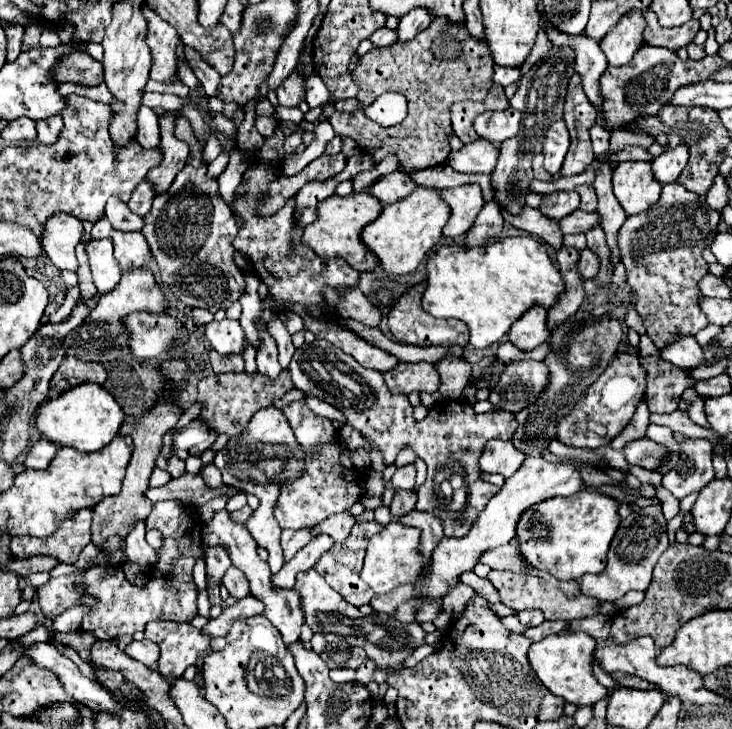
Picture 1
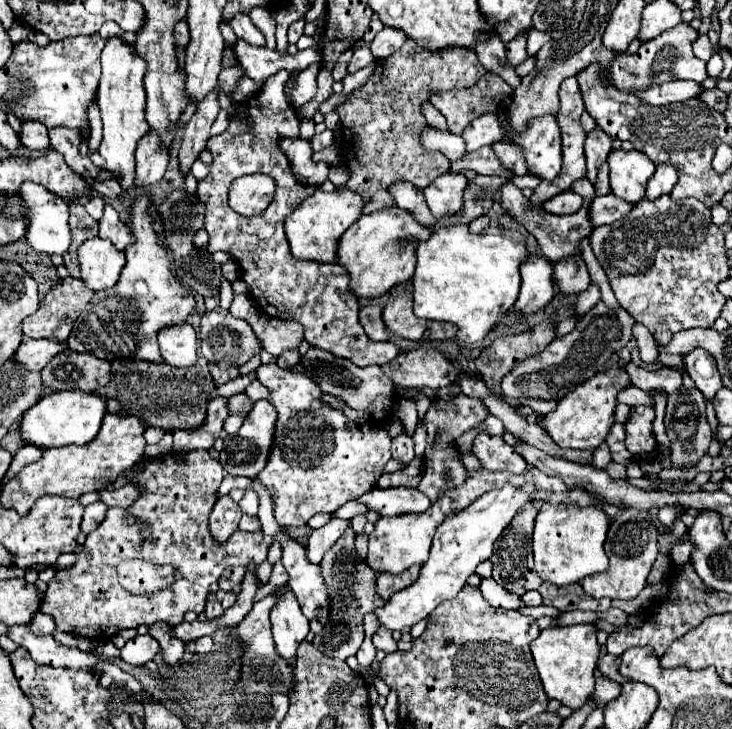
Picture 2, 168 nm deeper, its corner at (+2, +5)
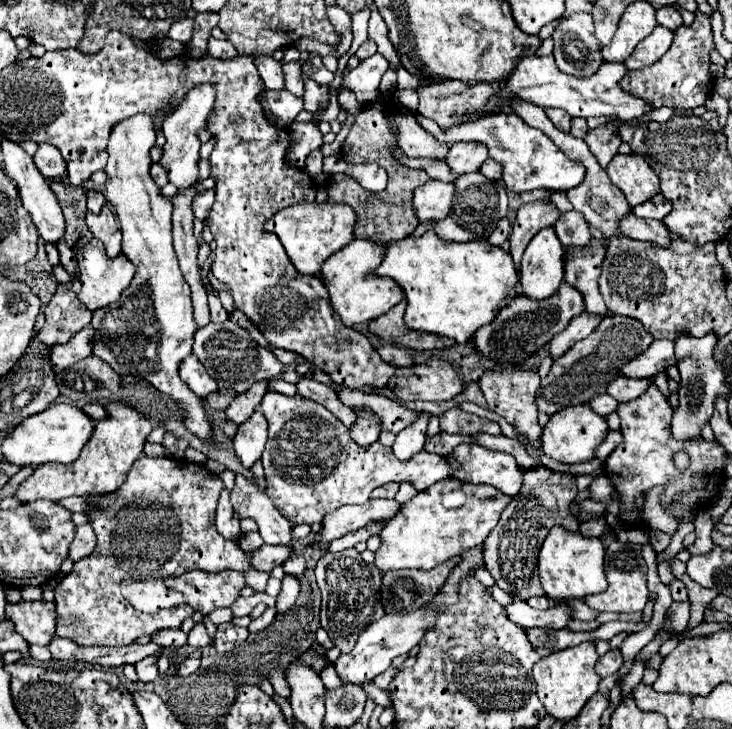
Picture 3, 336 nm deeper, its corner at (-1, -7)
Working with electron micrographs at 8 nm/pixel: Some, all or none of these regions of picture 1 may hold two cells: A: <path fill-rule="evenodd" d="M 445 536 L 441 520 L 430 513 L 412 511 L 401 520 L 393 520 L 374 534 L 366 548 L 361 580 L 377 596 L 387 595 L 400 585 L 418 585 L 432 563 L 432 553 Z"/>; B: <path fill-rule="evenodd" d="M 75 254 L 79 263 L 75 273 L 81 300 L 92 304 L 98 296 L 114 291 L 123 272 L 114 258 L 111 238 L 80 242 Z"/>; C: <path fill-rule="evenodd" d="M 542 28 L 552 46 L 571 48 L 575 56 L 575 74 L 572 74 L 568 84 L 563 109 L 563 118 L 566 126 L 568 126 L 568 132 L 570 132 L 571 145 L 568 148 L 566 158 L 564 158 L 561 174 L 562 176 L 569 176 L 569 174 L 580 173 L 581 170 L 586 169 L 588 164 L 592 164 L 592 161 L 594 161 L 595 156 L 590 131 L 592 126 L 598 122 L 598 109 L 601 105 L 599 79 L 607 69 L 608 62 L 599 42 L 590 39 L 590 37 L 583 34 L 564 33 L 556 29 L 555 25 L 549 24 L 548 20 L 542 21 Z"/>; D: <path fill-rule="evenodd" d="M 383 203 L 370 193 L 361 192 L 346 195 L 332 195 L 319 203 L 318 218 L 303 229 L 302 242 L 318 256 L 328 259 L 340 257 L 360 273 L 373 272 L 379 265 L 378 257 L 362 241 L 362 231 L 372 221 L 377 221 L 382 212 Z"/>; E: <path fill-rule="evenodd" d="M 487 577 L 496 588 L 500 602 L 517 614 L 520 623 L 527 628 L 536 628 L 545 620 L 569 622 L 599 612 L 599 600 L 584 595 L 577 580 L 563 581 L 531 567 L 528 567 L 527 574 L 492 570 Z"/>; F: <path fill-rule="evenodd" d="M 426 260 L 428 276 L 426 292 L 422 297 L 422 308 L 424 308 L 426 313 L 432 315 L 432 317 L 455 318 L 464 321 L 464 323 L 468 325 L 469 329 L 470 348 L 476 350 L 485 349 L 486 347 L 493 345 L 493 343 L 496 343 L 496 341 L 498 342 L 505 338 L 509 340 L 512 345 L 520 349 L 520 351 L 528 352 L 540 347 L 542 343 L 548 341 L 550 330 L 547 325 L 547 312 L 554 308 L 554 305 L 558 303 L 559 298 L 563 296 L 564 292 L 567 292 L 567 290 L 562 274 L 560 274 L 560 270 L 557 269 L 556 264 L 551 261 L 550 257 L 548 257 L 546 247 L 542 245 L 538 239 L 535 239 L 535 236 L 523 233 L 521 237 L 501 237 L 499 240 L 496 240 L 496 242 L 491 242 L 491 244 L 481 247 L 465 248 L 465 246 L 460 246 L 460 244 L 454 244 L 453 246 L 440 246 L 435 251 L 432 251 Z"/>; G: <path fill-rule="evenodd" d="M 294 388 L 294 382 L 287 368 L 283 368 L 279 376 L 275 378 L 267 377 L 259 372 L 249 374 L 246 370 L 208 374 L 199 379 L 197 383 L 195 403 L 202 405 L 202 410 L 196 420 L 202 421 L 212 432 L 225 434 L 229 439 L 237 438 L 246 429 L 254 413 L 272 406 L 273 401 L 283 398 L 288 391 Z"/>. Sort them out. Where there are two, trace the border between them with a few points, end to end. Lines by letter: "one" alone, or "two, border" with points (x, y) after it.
A: two, border (400, 521), (414, 526), (420, 532), (418, 555), (423, 563), (416, 576), (418, 582)
B: two, border (86, 243), (84, 250), (87, 255), (92, 281), (99, 295)
C: two, border (575, 72), (581, 77), (583, 92), (597, 109)
D: one
E: two, border (517, 614), (525, 609), (536, 608), (545, 619)
F: two, border (546, 312), (538, 304), (531, 307), (509, 329), (505, 336), (506, 338)
G: one

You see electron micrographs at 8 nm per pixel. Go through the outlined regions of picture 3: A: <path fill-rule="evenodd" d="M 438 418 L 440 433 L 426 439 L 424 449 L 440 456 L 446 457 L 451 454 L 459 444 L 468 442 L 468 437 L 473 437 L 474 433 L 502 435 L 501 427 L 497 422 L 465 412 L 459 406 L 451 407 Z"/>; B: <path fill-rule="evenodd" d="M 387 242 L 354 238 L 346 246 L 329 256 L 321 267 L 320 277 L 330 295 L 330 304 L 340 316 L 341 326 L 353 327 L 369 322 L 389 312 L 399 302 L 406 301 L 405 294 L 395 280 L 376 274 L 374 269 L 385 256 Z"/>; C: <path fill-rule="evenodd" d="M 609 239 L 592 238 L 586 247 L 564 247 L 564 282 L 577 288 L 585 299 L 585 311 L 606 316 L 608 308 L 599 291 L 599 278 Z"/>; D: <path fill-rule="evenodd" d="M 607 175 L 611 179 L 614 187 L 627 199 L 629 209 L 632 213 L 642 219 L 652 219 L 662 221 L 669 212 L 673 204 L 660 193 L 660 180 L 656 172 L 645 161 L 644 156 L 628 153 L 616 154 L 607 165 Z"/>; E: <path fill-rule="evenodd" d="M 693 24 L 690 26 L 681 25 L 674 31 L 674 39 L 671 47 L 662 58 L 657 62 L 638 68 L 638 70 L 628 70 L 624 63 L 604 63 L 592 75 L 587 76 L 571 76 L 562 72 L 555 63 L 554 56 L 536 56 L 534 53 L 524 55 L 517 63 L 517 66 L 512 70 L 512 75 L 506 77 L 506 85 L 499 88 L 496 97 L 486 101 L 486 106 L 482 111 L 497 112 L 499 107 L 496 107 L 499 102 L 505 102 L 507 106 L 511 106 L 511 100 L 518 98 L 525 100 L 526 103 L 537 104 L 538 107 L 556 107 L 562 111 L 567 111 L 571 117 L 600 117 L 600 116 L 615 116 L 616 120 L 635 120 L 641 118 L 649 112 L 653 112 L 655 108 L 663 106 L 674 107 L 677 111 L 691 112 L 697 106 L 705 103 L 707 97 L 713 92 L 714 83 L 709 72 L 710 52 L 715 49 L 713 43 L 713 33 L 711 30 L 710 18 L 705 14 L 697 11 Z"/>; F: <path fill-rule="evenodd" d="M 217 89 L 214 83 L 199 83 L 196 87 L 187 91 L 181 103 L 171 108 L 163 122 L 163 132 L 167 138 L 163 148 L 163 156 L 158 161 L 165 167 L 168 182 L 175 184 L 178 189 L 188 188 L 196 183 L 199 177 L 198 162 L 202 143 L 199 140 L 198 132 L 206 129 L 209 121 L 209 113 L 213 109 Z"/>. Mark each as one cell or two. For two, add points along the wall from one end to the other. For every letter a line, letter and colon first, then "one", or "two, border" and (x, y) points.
A: two, border (440, 432), (465, 434), (468, 436)
B: one
C: one
D: two, border (659, 193), (645, 200), (631, 208)
E: two, border (628, 70), (620, 79), (620, 87), (625, 92), (644, 99), (654, 108)
F: one

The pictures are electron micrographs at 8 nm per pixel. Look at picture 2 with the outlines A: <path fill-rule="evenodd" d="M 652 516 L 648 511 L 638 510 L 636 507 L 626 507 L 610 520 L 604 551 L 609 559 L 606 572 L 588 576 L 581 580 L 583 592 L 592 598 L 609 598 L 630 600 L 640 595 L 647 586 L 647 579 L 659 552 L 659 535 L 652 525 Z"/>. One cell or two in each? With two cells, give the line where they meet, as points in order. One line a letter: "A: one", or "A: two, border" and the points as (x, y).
A: one

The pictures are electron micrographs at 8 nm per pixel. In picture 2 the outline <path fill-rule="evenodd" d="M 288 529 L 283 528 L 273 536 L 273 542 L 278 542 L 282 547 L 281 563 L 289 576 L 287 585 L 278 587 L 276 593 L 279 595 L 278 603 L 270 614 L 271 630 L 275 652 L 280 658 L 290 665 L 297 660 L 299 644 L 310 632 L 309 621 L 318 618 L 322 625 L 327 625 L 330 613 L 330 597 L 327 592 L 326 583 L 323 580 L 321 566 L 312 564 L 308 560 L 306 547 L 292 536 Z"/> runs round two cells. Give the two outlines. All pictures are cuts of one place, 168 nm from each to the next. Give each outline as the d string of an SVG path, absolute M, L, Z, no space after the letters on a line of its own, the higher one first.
M283 528L273 536L273 542L278 542L282 547L281 563L289 576L287 587L296 595L302 614L306 616L308 621L312 618L318 618L322 625L327 625L330 613L330 597L323 580L321 566L312 564L308 560L306 547L299 540L292 538L288 531L288 529Z
M283 585L278 587L278 603L270 614L275 652L290 665L297 660L299 644L310 632L309 621L302 614L294 592Z

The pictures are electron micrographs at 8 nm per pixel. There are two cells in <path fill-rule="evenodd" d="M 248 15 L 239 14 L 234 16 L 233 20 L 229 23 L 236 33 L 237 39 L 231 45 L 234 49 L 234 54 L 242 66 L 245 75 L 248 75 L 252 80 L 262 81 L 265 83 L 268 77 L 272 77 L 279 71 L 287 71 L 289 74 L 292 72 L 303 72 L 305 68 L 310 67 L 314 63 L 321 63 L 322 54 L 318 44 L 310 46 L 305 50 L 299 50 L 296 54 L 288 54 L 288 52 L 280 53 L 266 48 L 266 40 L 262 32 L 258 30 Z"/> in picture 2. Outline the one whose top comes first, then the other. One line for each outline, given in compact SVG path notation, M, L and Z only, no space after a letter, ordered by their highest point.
M239 14L234 16L229 24L232 26L232 29L234 29L237 38L247 40L249 44L257 46L257 48L265 48L266 40L264 40L262 32L252 23L248 15Z
M237 38L231 45L231 49L234 49L234 54L244 69L245 75L263 83L279 71L287 71L289 74L303 72L305 68L314 63L321 63L322 60L318 44L299 50L296 54L288 54L288 52L272 51L266 47L257 48L247 40Z

